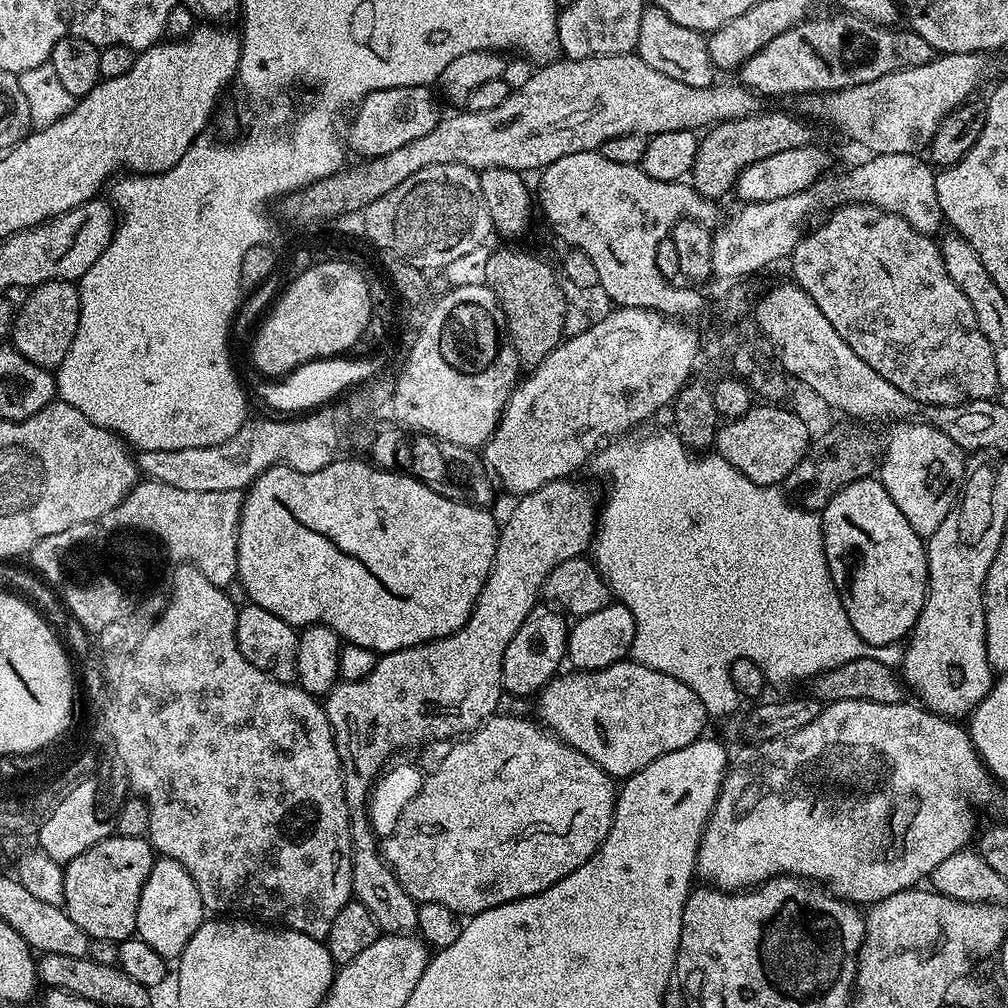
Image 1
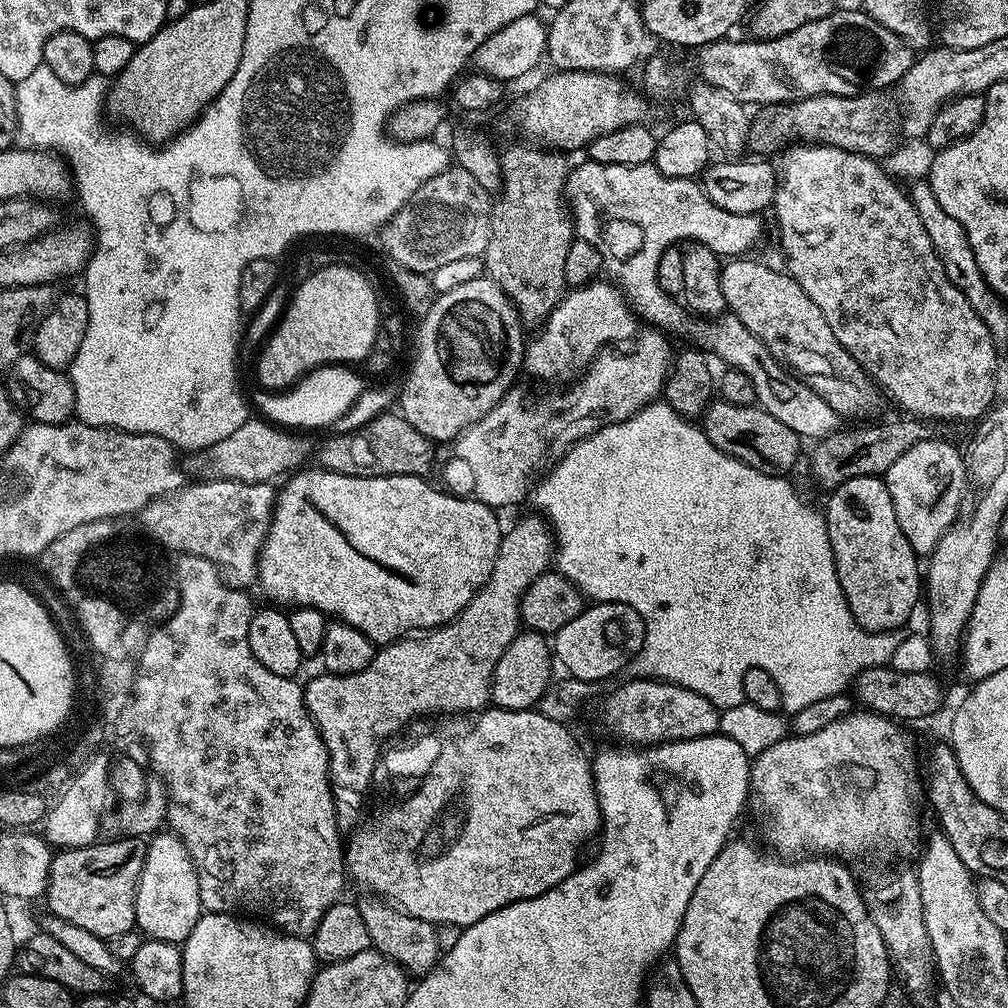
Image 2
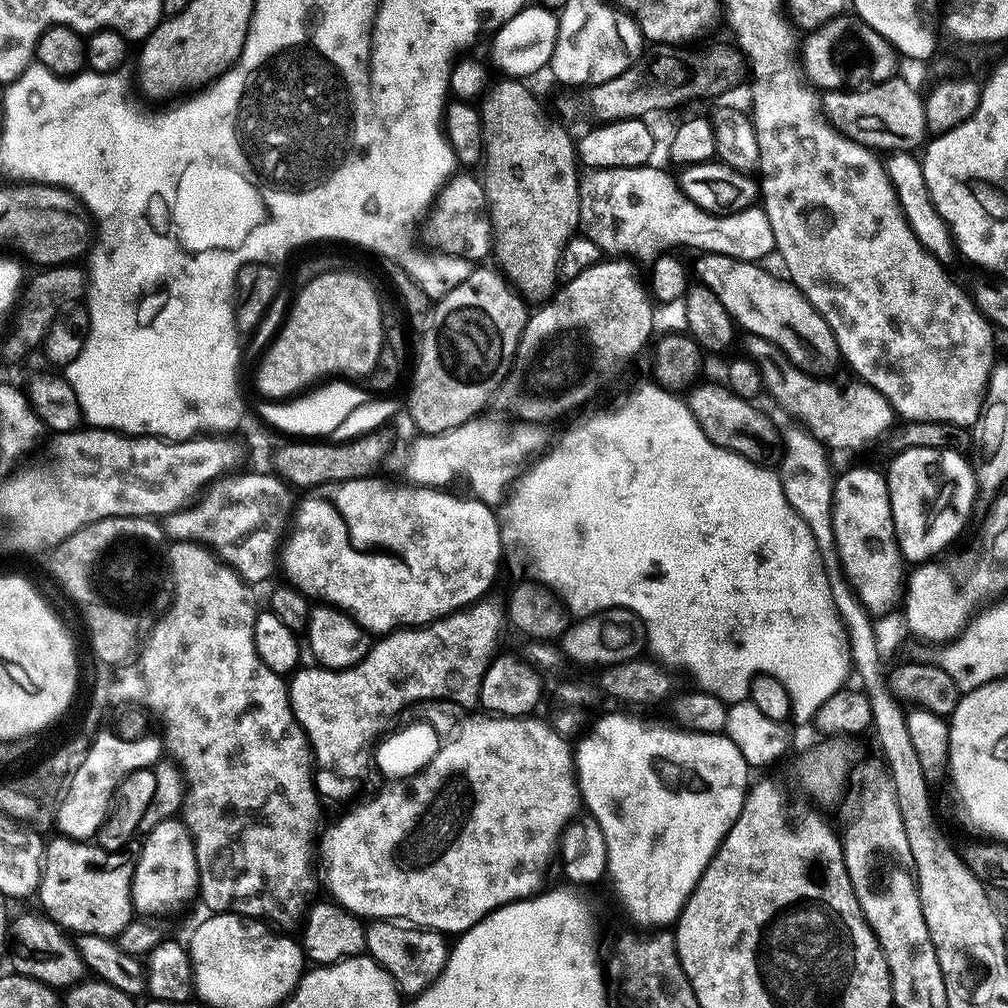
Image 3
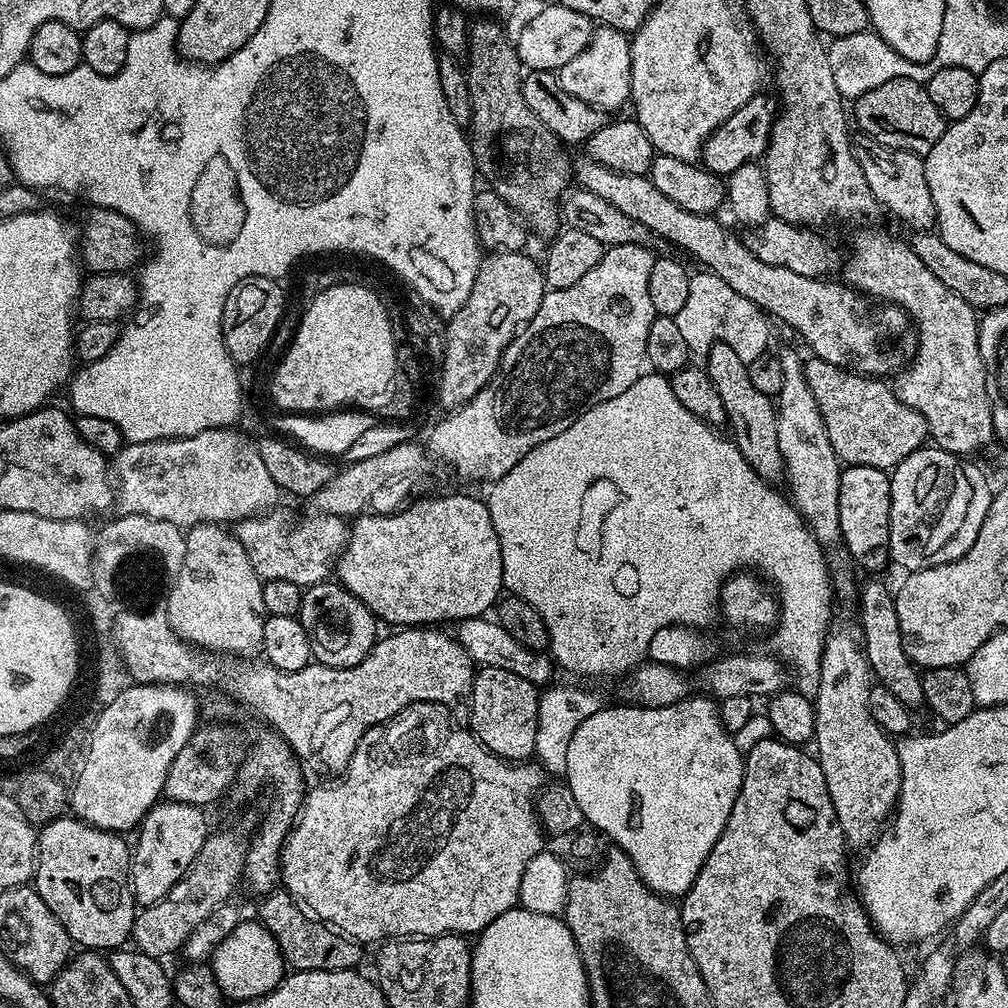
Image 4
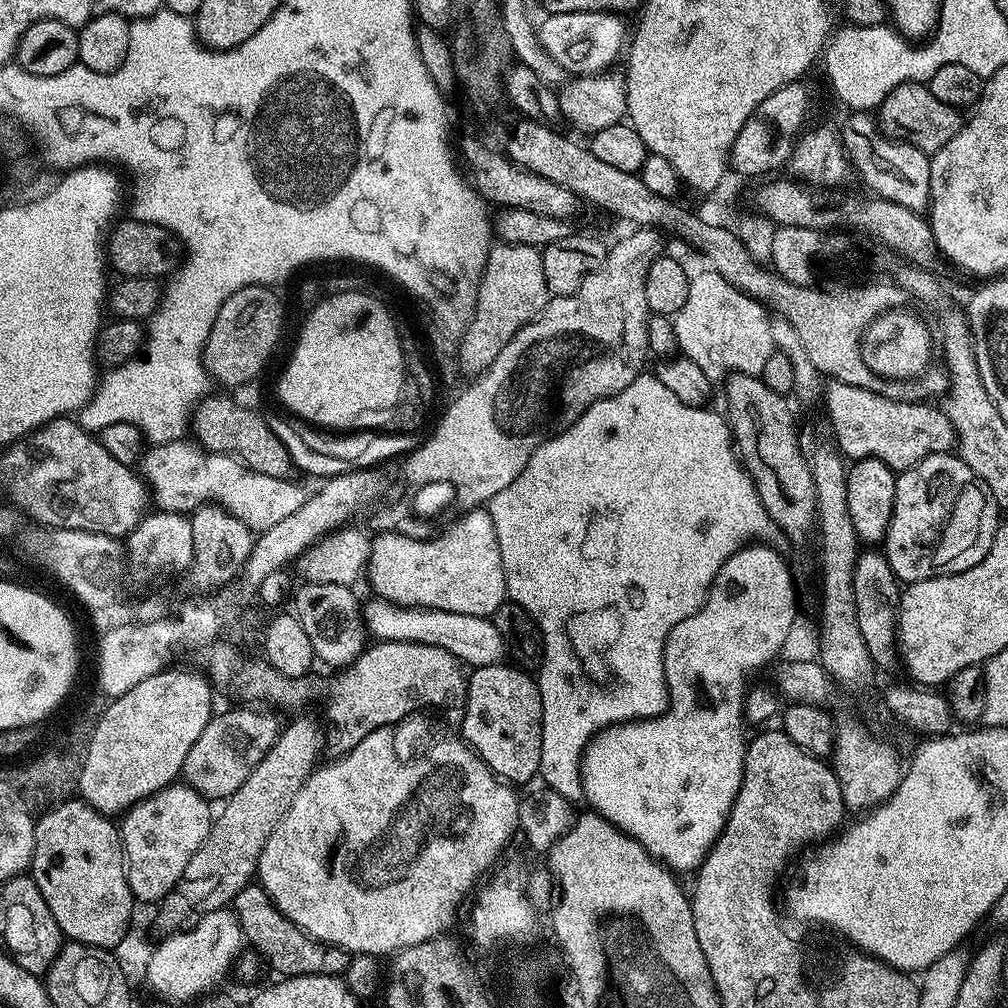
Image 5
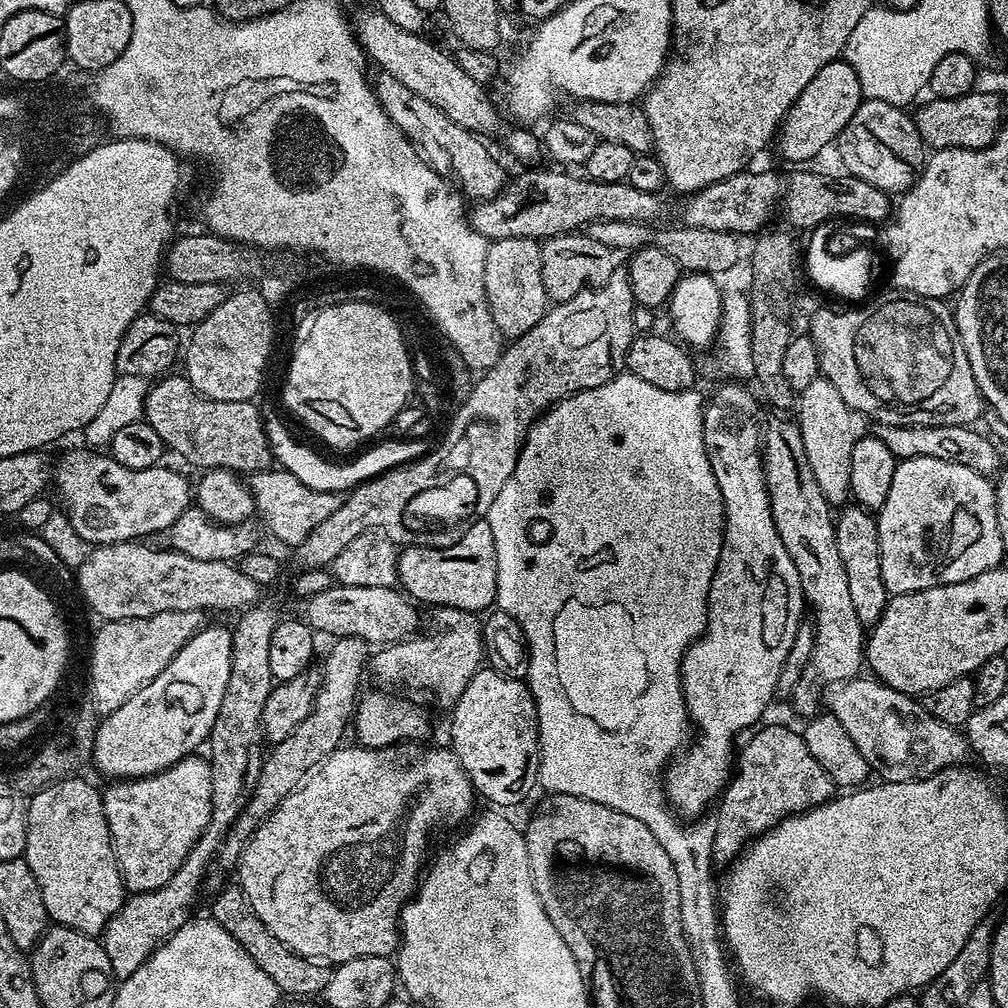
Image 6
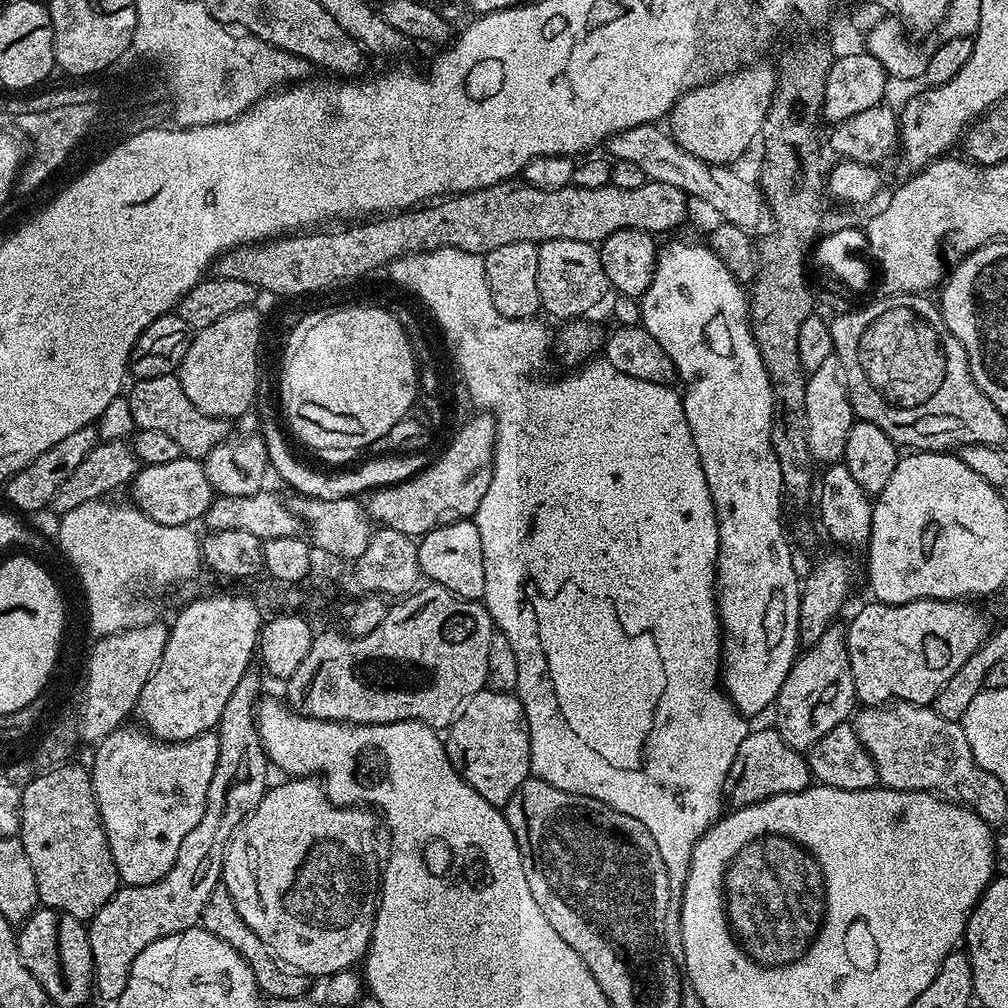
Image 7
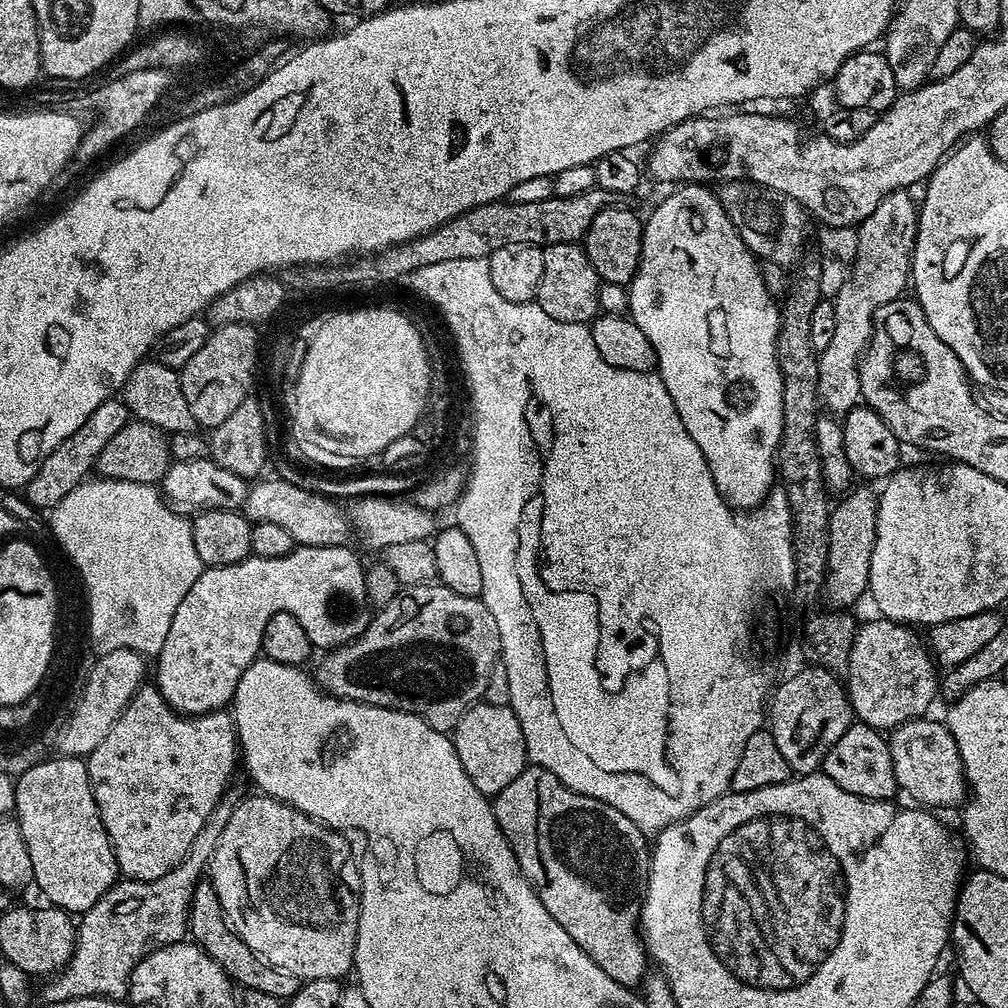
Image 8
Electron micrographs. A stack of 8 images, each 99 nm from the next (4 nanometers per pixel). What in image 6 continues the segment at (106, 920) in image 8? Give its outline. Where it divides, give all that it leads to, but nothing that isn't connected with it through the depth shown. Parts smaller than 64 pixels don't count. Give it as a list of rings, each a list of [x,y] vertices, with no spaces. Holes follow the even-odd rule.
[[[257,602],[251,608],[239,613],[240,621],[232,634],[232,669],[230,682],[226,682],[226,694],[222,694],[222,706],[206,744],[212,747],[212,789],[210,790],[210,822],[206,830],[194,842],[190,854],[178,866],[174,878],[158,890],[137,892],[125,899],[124,905],[110,918],[102,933],[106,958],[110,958],[113,977],[128,977],[143,963],[156,948],[168,940],[193,915],[192,907],[200,896],[204,875],[212,860],[217,859],[220,848],[232,828],[250,802],[258,782],[260,768],[264,764],[266,748],[262,743],[262,725],[266,698],[270,698],[274,681],[270,674],[270,637],[282,619],[270,605]]]

